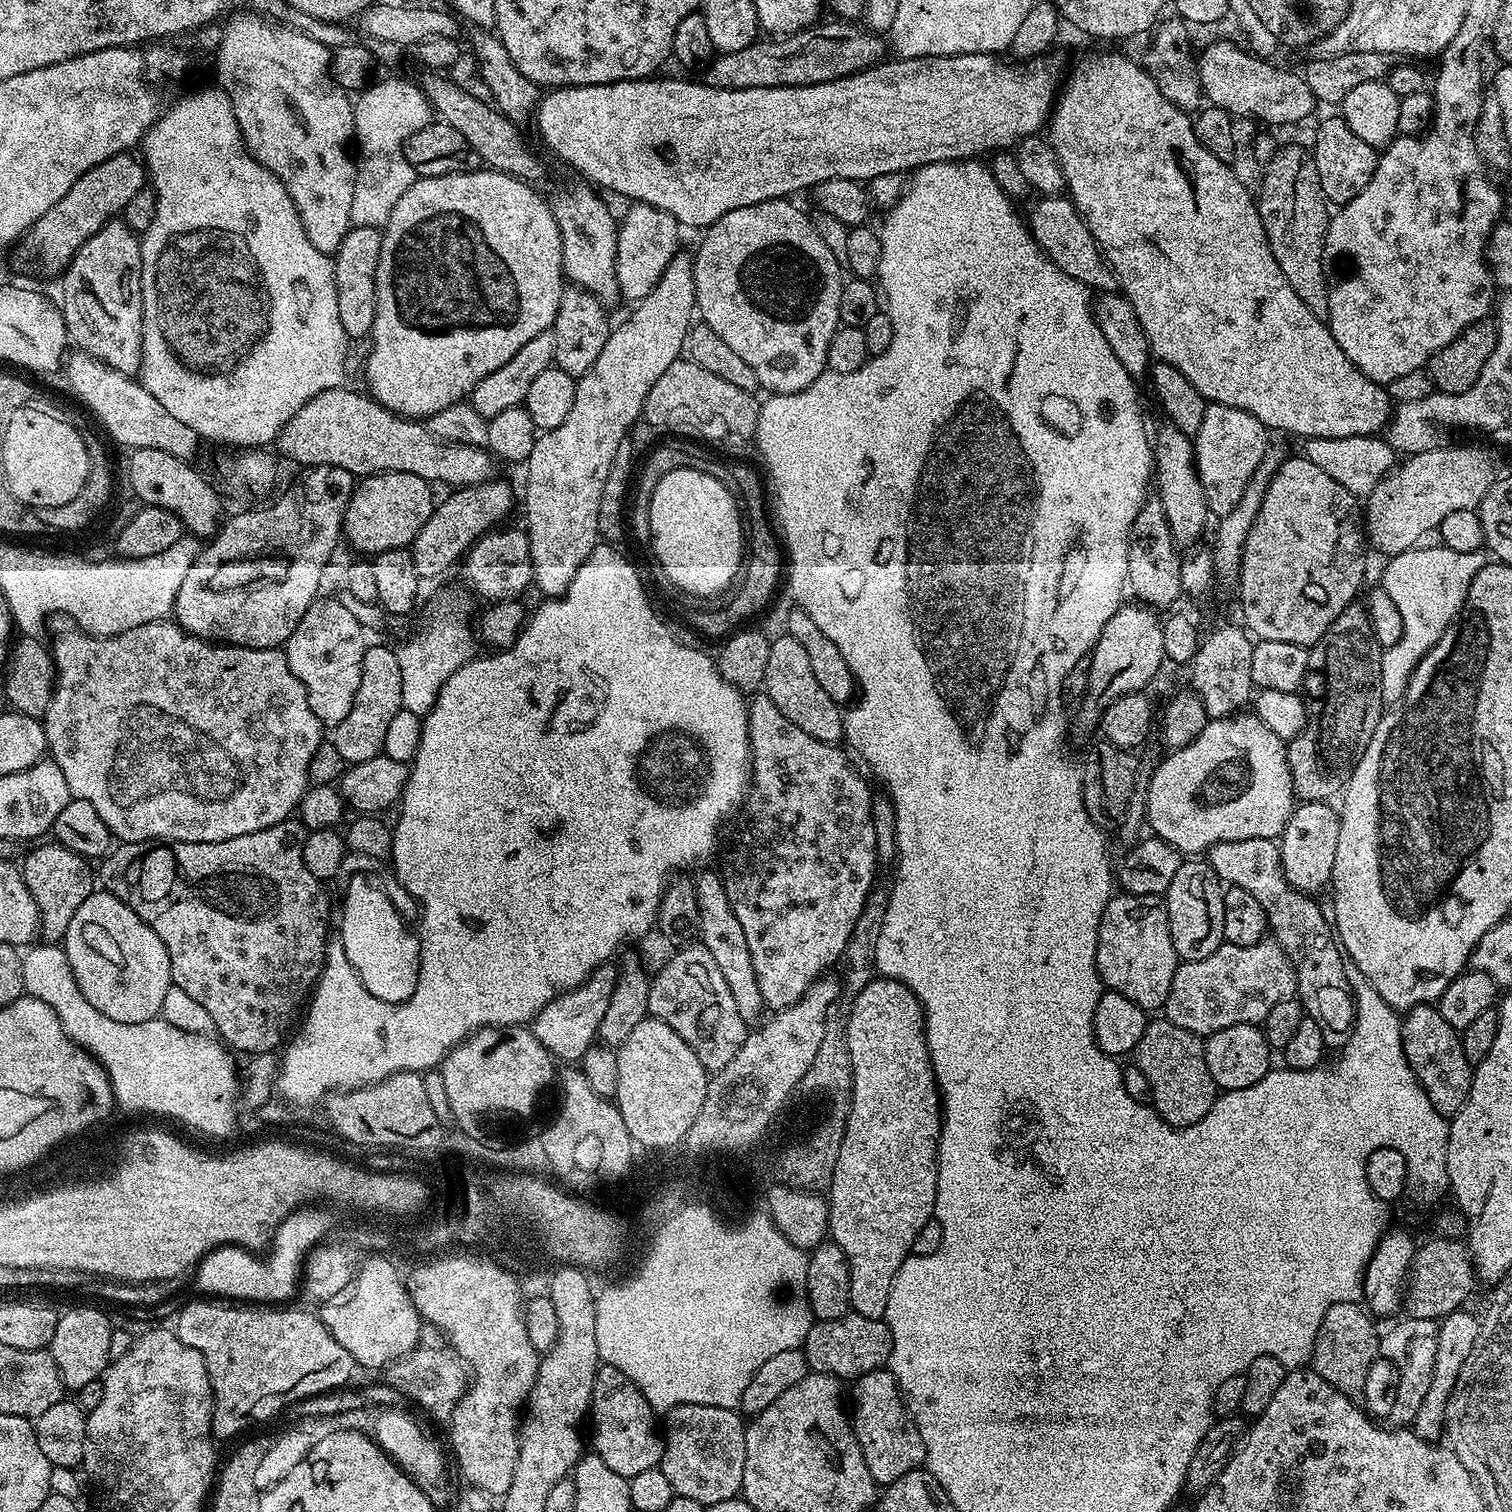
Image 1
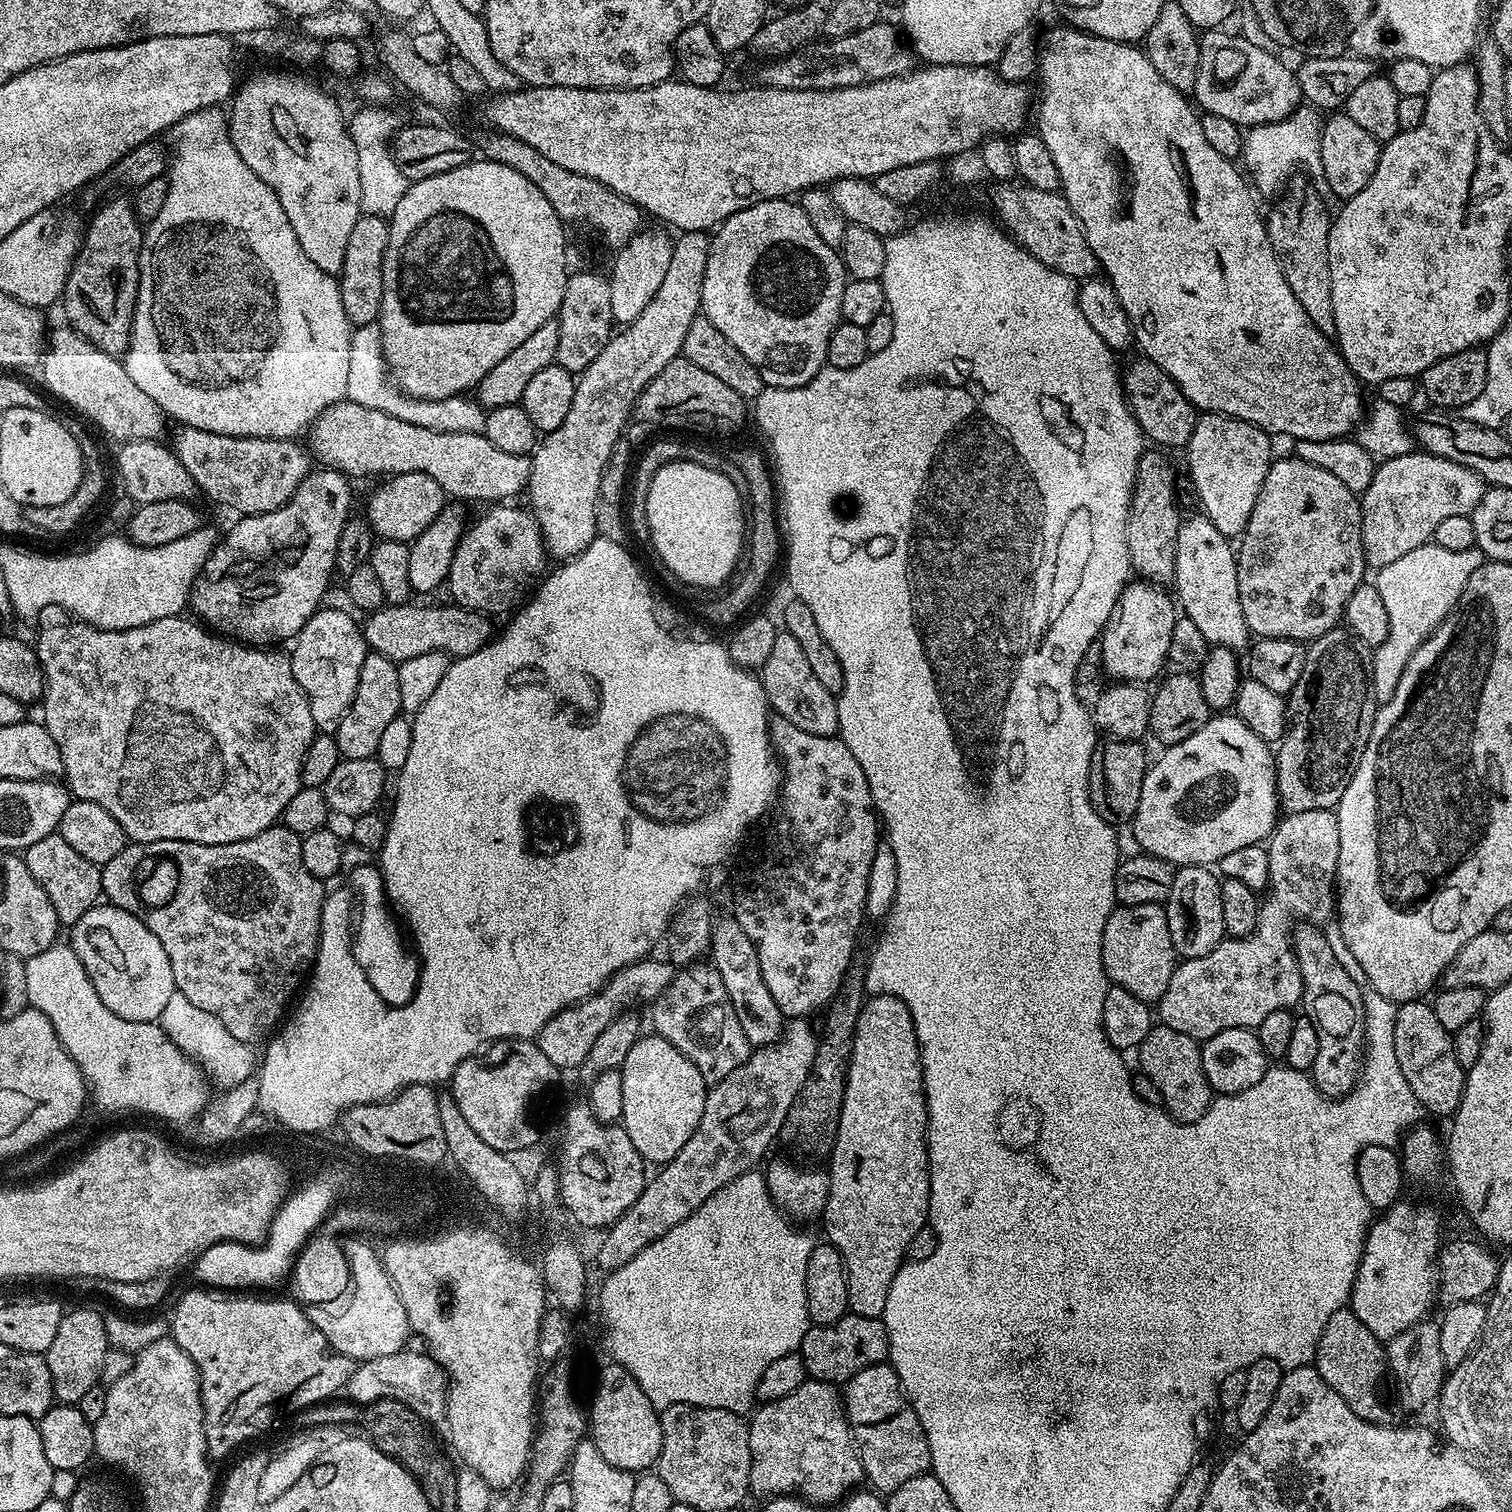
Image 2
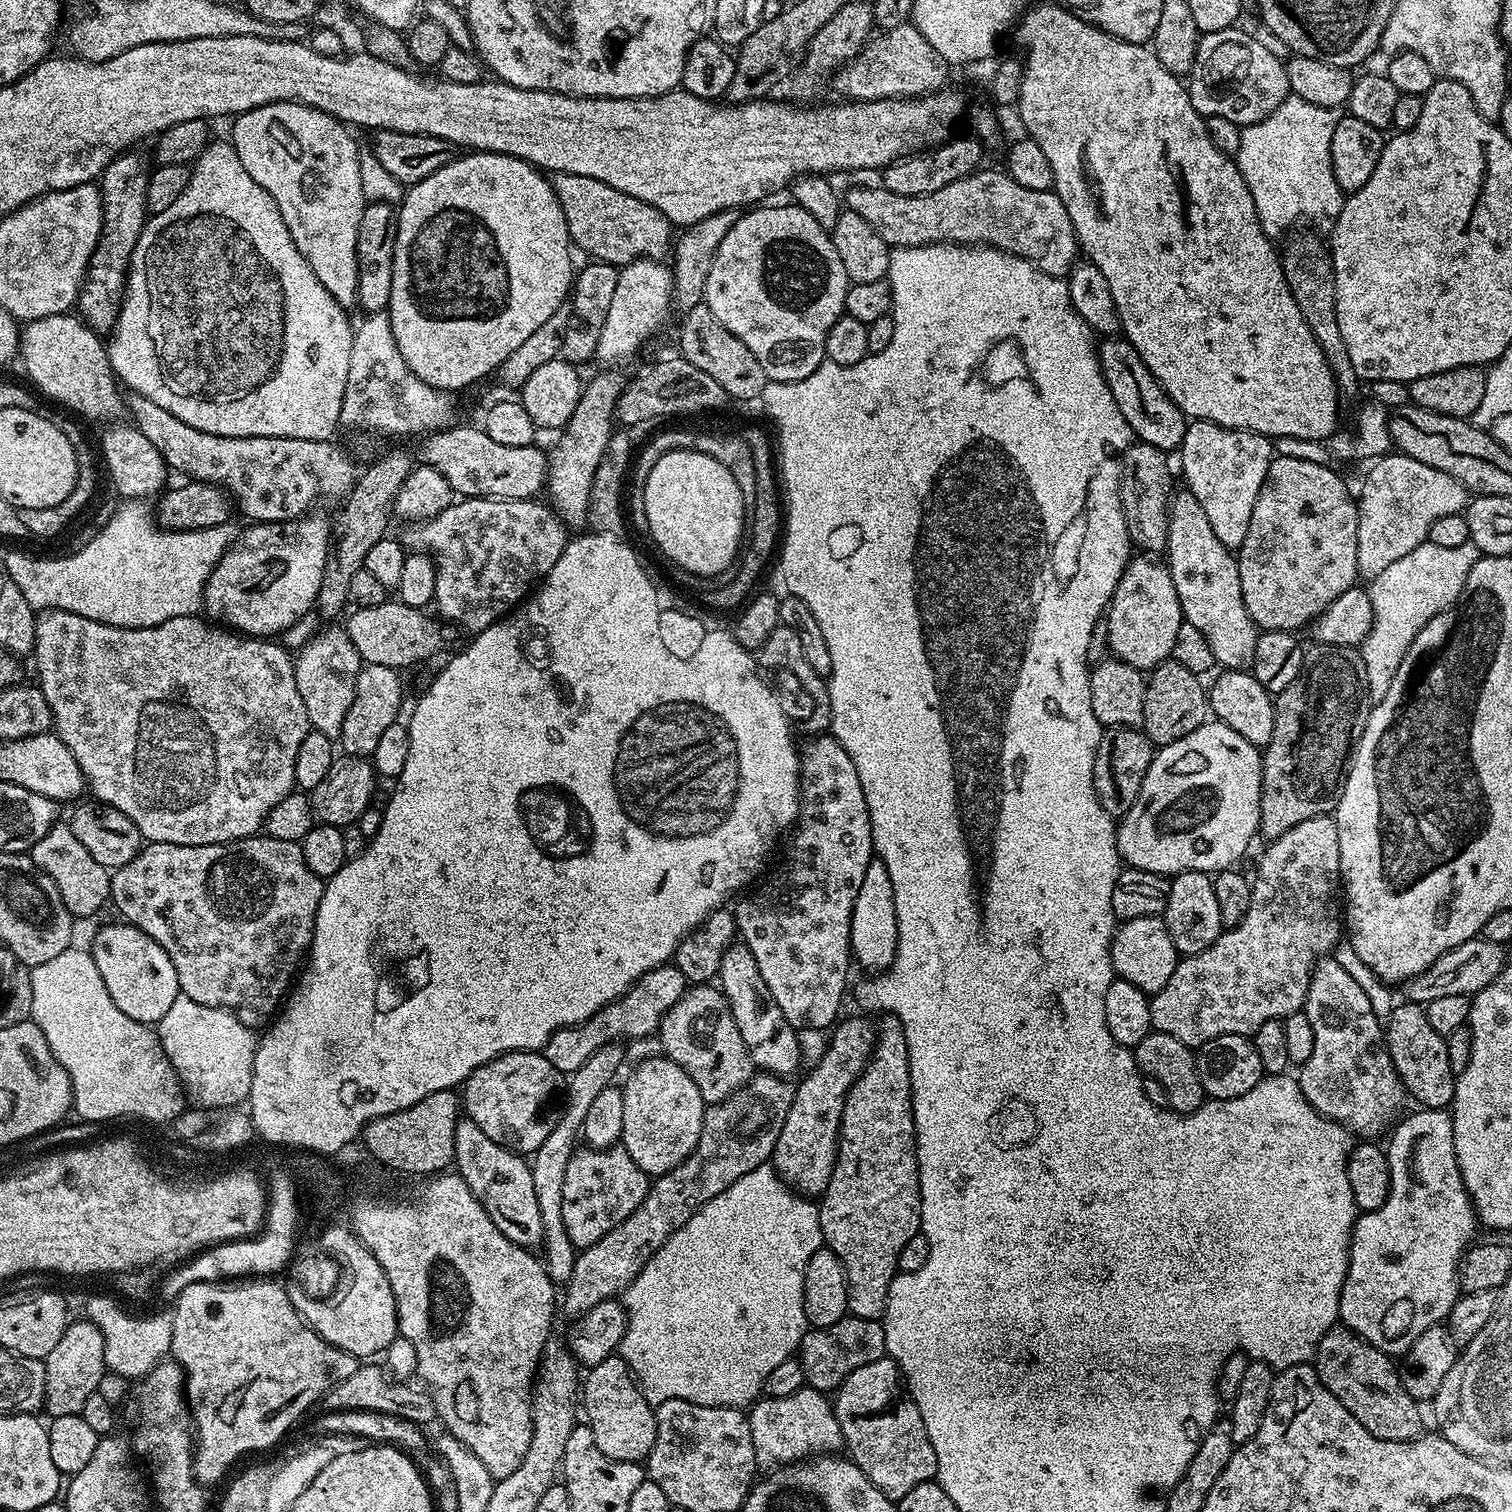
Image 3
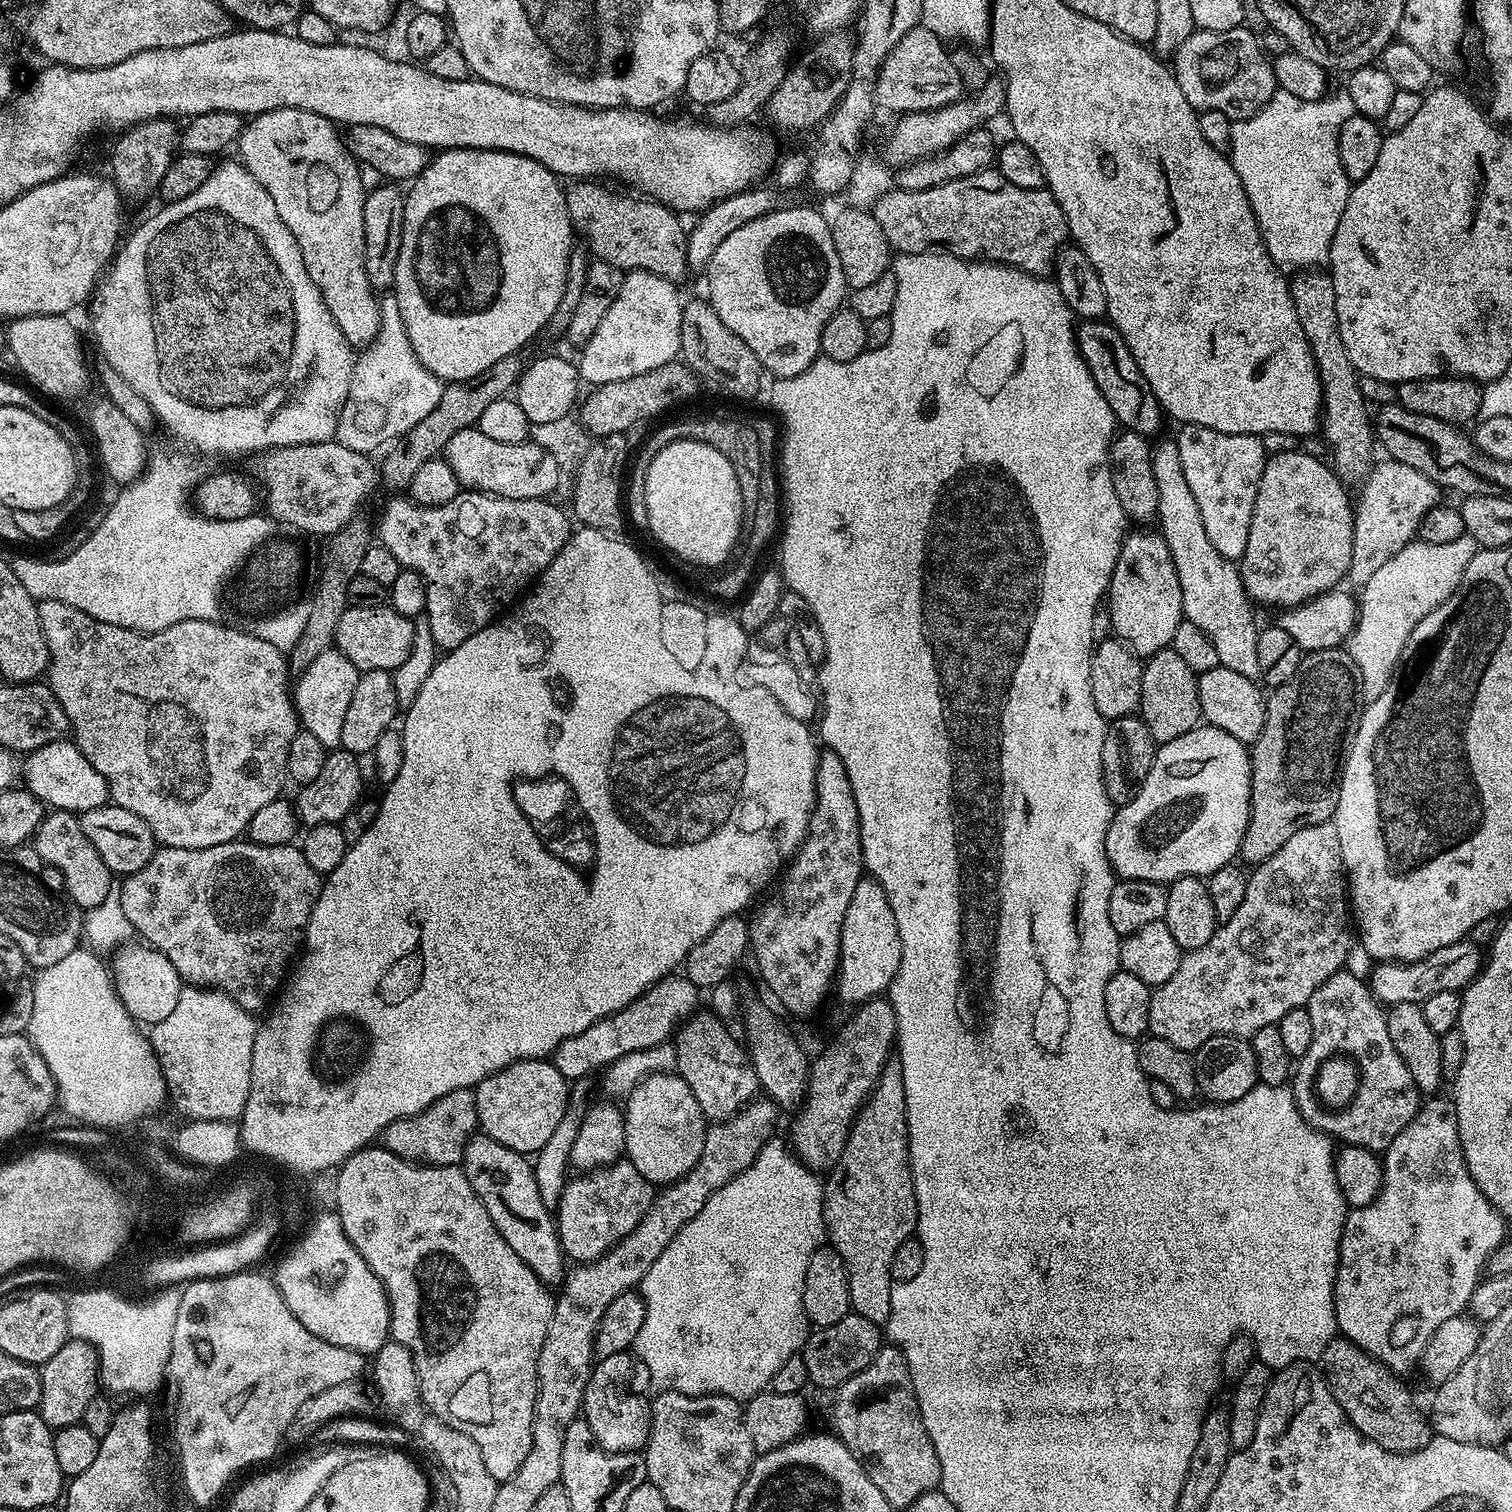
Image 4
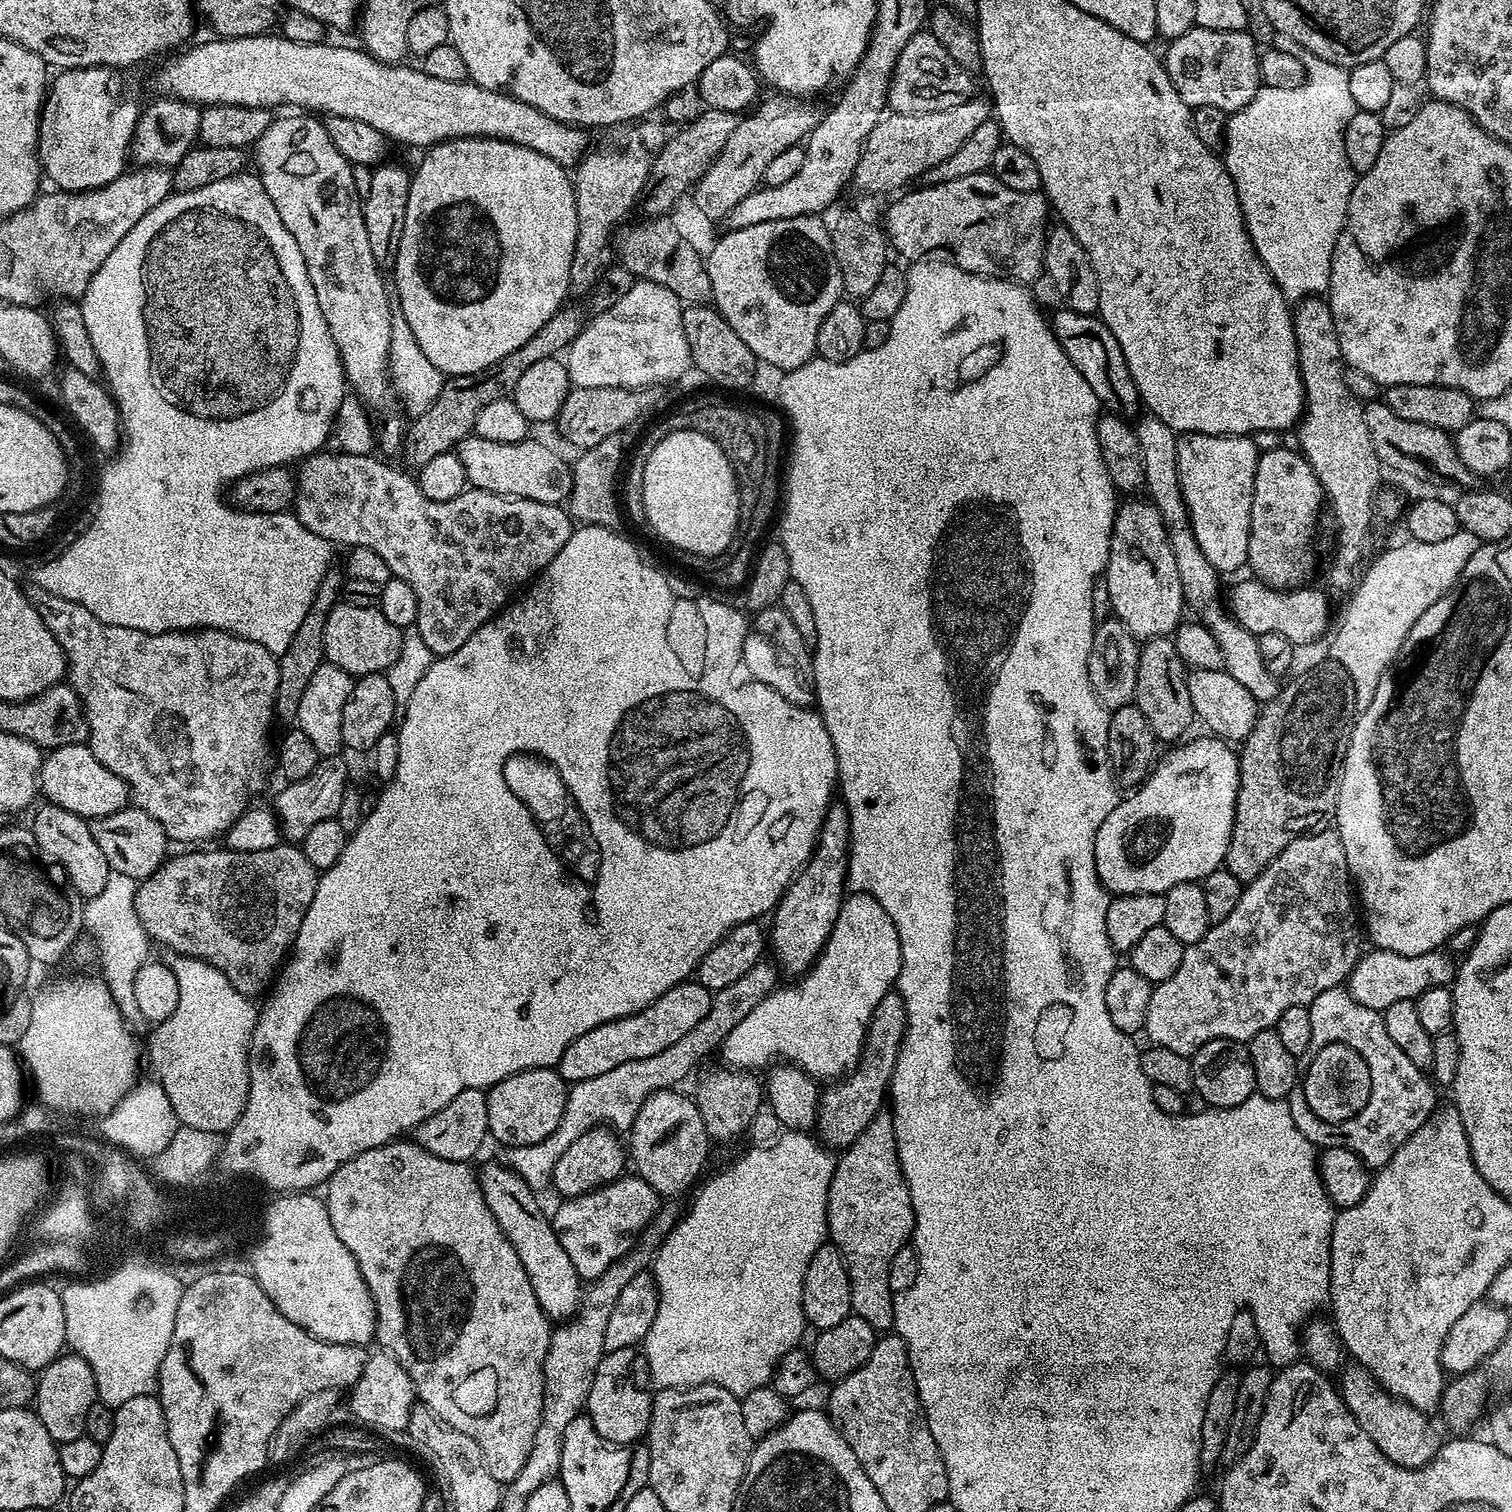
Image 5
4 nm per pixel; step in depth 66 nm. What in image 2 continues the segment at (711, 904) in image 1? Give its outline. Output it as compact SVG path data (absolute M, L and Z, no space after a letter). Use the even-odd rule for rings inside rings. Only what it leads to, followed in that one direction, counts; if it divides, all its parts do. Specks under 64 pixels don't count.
M734 918L717 919L712 926L712 951L710 964L721 975L722 983L726 986L730 1002L738 1014L743 1033L752 1046L767 1046L781 1039L785 1029L786 1017L778 1010L778 1002L770 995L766 987L766 978L762 978L762 966L758 962L758 950L754 950L754 942L742 930L742 926Z

